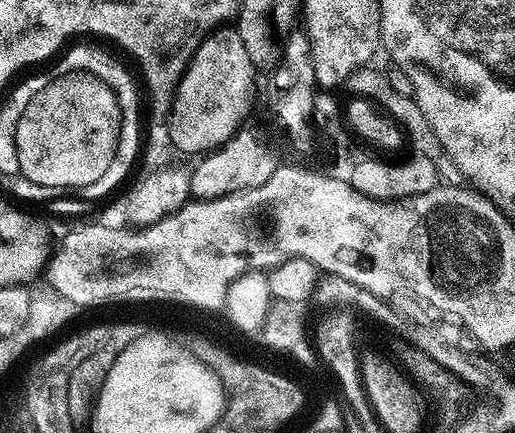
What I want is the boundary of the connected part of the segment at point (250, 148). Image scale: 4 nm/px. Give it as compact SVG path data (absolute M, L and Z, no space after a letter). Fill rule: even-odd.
M241 129L217 150L204 154L191 171L191 194L195 199L220 199L229 193L265 185L281 165L275 151L255 131Z

